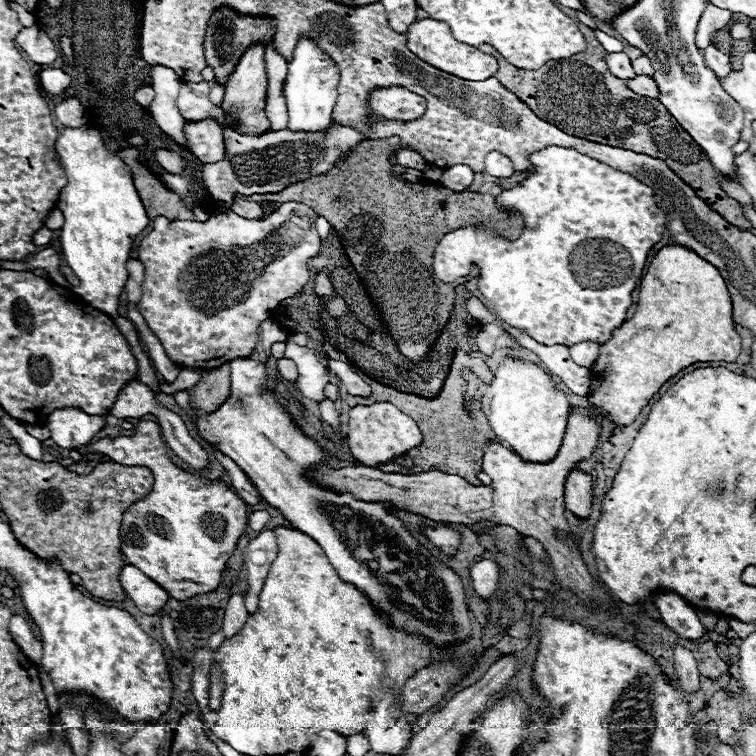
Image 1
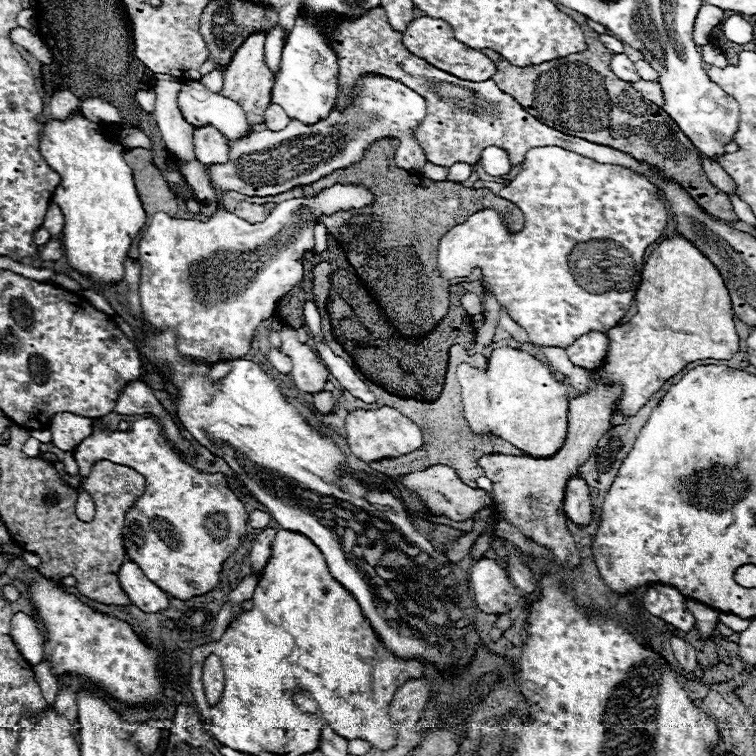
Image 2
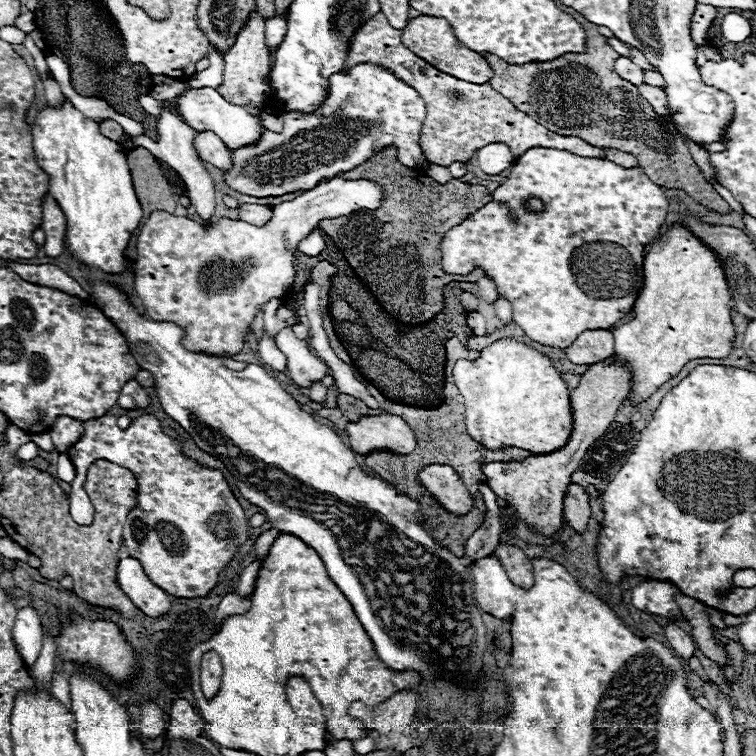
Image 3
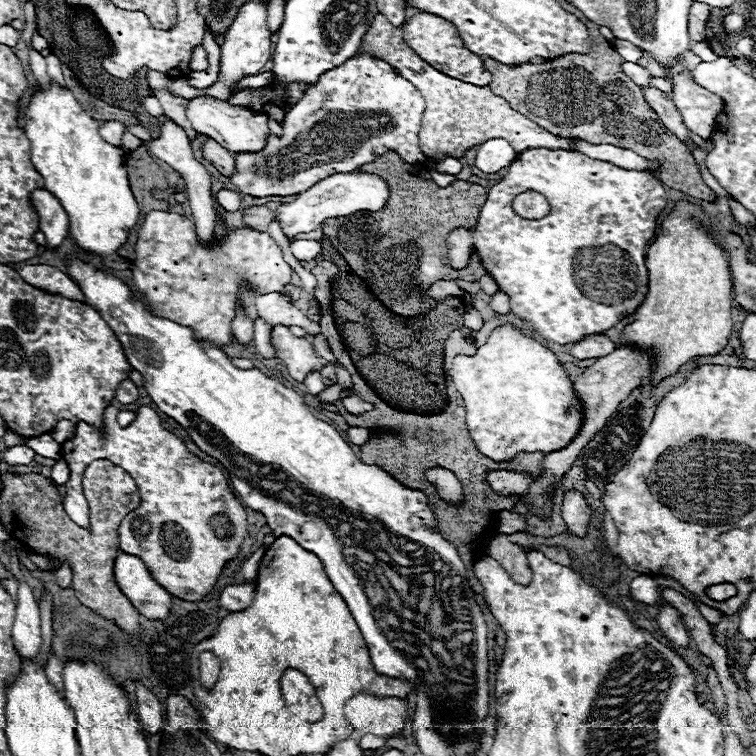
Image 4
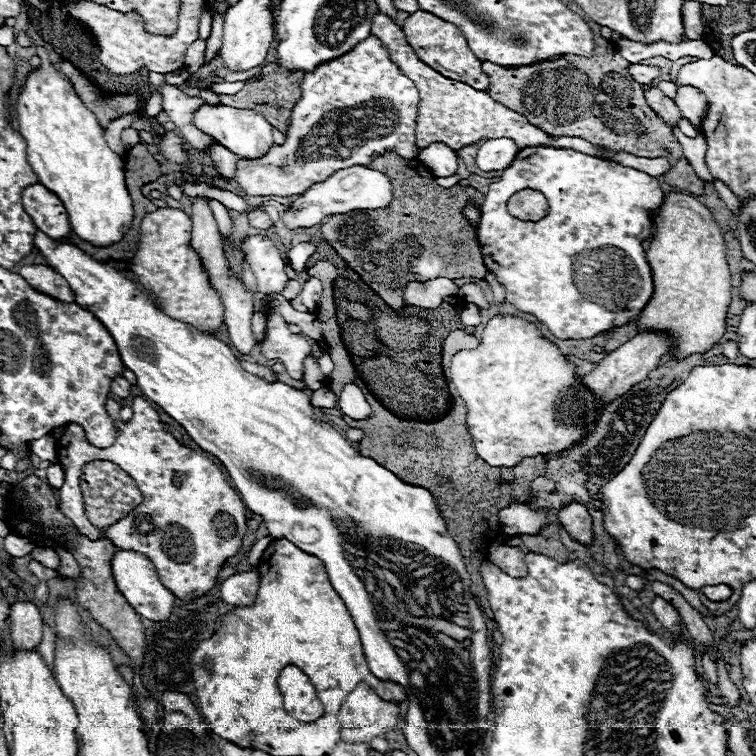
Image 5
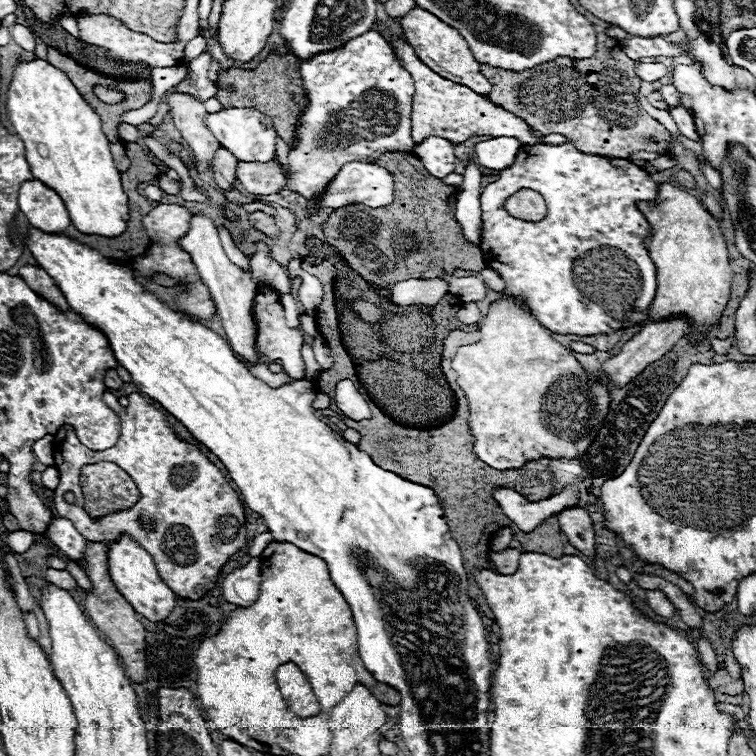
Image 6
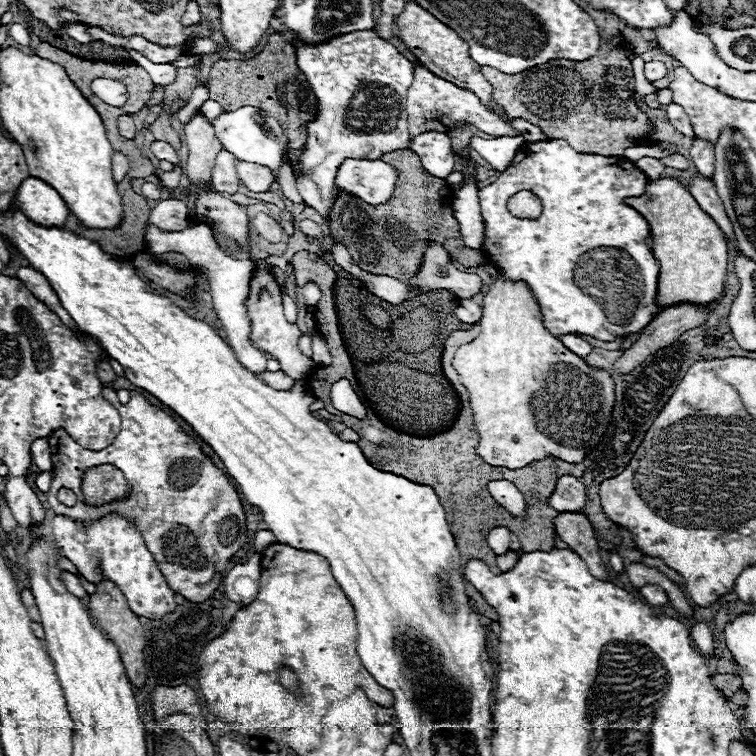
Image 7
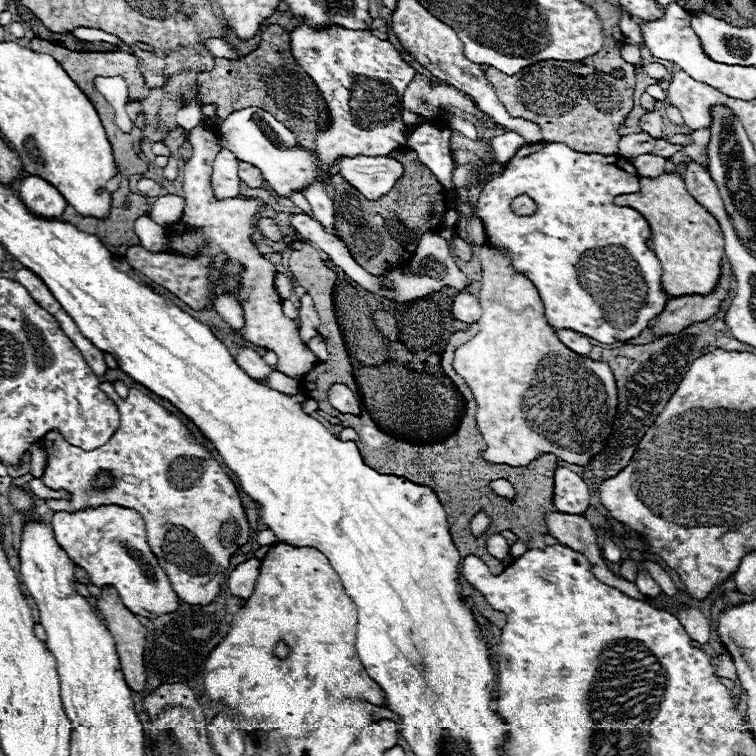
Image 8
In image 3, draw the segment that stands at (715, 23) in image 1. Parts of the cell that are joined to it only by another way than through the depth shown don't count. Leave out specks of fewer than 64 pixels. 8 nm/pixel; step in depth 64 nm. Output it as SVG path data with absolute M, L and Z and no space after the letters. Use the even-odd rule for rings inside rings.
M698 4L696 6L694 16L692 16L692 40L698 46L706 44L706 32L712 26L714 18L716 18L716 8L714 6L708 6L708 4Z

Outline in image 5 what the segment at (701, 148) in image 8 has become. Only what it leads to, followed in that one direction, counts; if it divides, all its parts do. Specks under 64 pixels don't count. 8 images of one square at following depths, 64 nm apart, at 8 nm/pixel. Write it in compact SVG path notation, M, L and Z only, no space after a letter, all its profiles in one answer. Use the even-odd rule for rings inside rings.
M716 180L714 182L714 188L718 190L718 194L720 194L720 198L726 202L726 206L730 208L730 212L732 214L738 214L738 208L740 208L740 204L738 204L738 200L736 200L736 196L724 186L724 184L720 184L720 180Z

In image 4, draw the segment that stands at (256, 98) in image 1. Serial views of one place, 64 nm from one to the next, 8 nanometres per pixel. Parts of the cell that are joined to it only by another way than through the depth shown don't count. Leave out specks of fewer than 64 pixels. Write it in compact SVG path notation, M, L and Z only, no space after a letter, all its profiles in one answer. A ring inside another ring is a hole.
M248 2L246 6L242 6L238 10L238 16L236 16L234 24L230 26L226 38L224 38L220 84L214 84L212 88L206 88L206 90L198 90L198 88L192 88L184 78L170 78L166 90L172 92L174 96L182 96L182 98L210 94L210 96L216 96L220 100L230 100L234 96L230 92L230 88L236 86L238 80L248 78L248 76L256 76L256 74L262 72L262 68L270 60L270 48L272 48L272 40L270 40L268 28L266 28L266 8L260 2Z

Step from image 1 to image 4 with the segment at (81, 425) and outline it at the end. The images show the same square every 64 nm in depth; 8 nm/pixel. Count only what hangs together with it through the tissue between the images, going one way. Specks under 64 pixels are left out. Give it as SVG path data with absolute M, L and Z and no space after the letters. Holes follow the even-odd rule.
M60 420L54 428L52 428L52 438L58 442L58 444L64 444L66 440L70 440L76 432L76 424L70 422L70 420Z

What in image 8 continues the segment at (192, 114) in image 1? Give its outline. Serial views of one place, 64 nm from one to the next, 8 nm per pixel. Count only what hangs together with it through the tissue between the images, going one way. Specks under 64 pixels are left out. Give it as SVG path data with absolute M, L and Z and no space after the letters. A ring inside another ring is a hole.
M242 108L232 112L226 120L218 124L218 138L226 150L230 150L238 160L244 160L248 164L256 164L256 168L262 170L262 176L266 184L278 194L288 196L292 190L304 190L308 184L312 184L316 164L308 150L298 148L294 134L280 124L270 112L262 108Z

